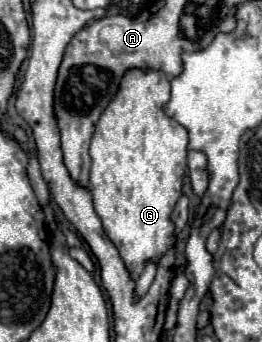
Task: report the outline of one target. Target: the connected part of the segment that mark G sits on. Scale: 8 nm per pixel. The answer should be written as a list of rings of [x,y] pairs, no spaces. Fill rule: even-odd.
[[[130,68],[124,72],[120,86],[104,108],[92,142],[90,142],[90,190],[94,198],[94,210],[104,224],[104,232],[110,236],[114,246],[118,248],[124,264],[128,266],[132,278],[136,280],[146,262],[158,262],[168,246],[174,244],[174,224],[170,222],[170,212],[176,200],[182,194],[182,180],[186,172],[186,146],[188,134],[186,130],[170,120],[162,106],[170,98],[170,80],[162,70],[152,68]]]

